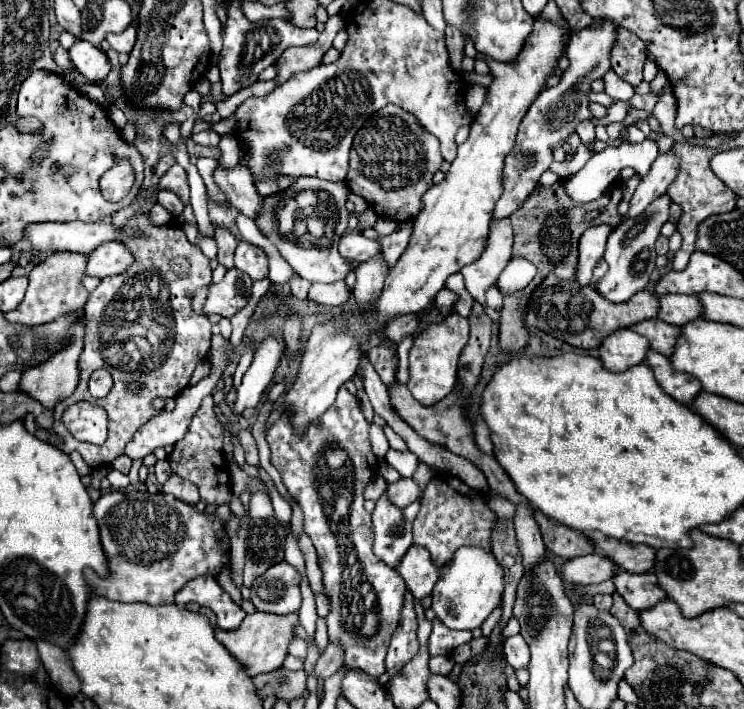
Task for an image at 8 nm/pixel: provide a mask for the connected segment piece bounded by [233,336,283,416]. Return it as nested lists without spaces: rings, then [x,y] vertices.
[[[273,336],[265,338],[263,344],[257,348],[253,364],[249,366],[247,374],[243,376],[241,388],[237,390],[237,398],[235,398],[235,404],[233,404],[233,412],[237,416],[241,416],[243,410],[255,408],[259,404],[261,394],[267,388],[267,384],[271,382],[273,372],[279,364],[281,350],[283,350],[281,340],[273,338]]]

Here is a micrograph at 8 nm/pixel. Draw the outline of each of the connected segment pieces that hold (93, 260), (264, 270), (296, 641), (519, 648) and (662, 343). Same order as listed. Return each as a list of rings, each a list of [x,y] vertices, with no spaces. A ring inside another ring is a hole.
[[[105,242],[97,246],[91,254],[87,254],[85,274],[95,278],[121,274],[129,268],[129,262],[133,262],[133,256],[129,254],[127,246],[119,242]]]
[[[245,240],[237,242],[235,266],[239,270],[243,270],[245,274],[249,274],[253,280],[265,278],[269,274],[269,258],[267,258],[265,250],[261,250],[259,246],[253,246]]]
[[[295,636],[291,640],[291,644],[289,644],[289,654],[299,656],[299,658],[305,658],[307,656],[307,644],[305,644],[305,640],[299,638],[299,636]]]
[[[519,634],[505,640],[503,652],[505,652],[507,664],[513,670],[521,670],[521,668],[529,666],[529,646],[527,646],[527,642]]]
[[[649,318],[649,320],[637,322],[631,326],[631,330],[645,336],[649,340],[649,346],[663,356],[669,356],[673,352],[673,346],[675,346],[675,340],[679,334],[679,326],[667,324],[659,318]]]

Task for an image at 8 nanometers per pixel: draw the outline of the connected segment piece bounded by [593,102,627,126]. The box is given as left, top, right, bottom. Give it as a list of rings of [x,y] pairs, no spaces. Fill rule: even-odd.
[[[615,102],[611,108],[609,108],[609,114],[607,114],[607,118],[603,118],[603,120],[593,120],[593,124],[611,124],[611,122],[619,122],[619,120],[625,120],[625,116],[627,116],[627,110],[625,110],[625,114],[623,114],[623,106],[621,106],[621,102]]]

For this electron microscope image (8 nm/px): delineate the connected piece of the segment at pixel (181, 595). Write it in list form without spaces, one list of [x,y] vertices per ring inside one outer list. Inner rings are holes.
[[[197,576],[189,580],[181,590],[177,590],[175,604],[185,606],[187,602],[197,602],[201,606],[211,608],[217,616],[219,628],[223,630],[237,628],[245,618],[245,612],[241,610],[241,606],[237,606],[229,598],[229,594],[217,584],[217,580],[211,576]]]

